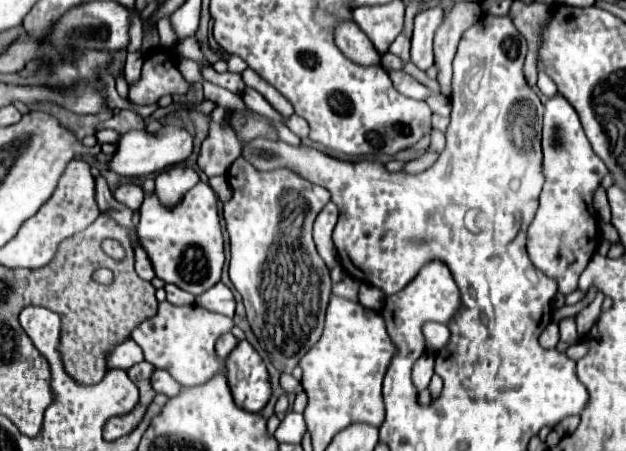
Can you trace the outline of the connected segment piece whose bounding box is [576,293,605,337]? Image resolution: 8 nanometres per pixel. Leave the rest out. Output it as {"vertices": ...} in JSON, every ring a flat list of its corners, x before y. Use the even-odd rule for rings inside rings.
{"vertices":[[597,293,592,303,576,315,577,332,581,337,585,336,592,328,601,312,604,298,602,293]]}

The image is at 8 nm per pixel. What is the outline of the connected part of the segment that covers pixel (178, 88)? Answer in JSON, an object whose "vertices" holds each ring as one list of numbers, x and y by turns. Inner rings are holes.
{"vertices":[[152,47,144,53,144,65,140,79,128,85,128,99,138,105,152,105,162,95,184,95,192,83,188,83,176,67,176,55,162,47]]}

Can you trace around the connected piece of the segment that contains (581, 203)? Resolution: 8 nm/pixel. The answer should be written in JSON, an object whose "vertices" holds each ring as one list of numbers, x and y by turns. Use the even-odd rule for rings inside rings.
{"vertices":[[554,95,546,103,542,153,546,183,540,195,540,207,528,229,528,255,534,267,552,275,552,279,558,281,558,291,568,295,578,287,578,277,596,253,600,241,598,215,592,207,592,197,608,169,592,151,578,113,566,99,562,99,562,95]]}

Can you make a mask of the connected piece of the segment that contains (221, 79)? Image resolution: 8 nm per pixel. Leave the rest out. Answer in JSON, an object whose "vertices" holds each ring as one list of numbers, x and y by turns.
{"vertices":[[208,67,208,69,202,69,202,75,204,75,204,79,208,79,208,81,220,85,220,87,226,87,232,93,242,93,246,89,240,73,232,73,232,71,216,73,212,67]]}

